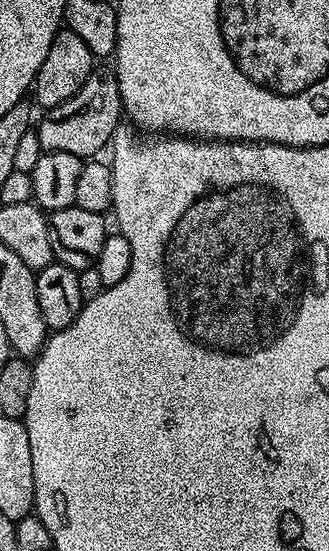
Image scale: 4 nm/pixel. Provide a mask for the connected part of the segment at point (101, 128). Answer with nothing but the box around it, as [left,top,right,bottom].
[35,67,123,158]

